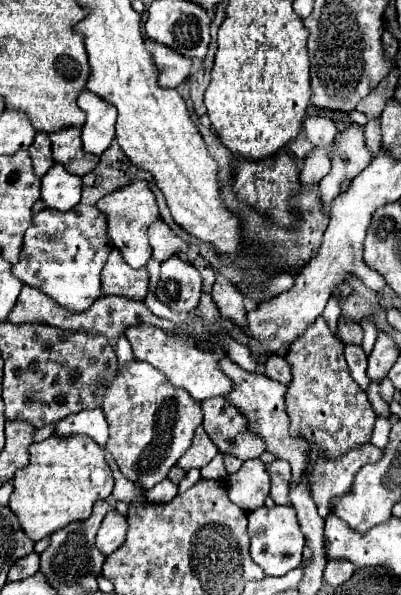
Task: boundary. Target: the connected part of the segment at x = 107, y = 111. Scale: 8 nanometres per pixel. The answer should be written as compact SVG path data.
M88 90L78 96L78 106L86 112L86 124L82 128L82 148L84 152L100 156L114 140L116 108Z

